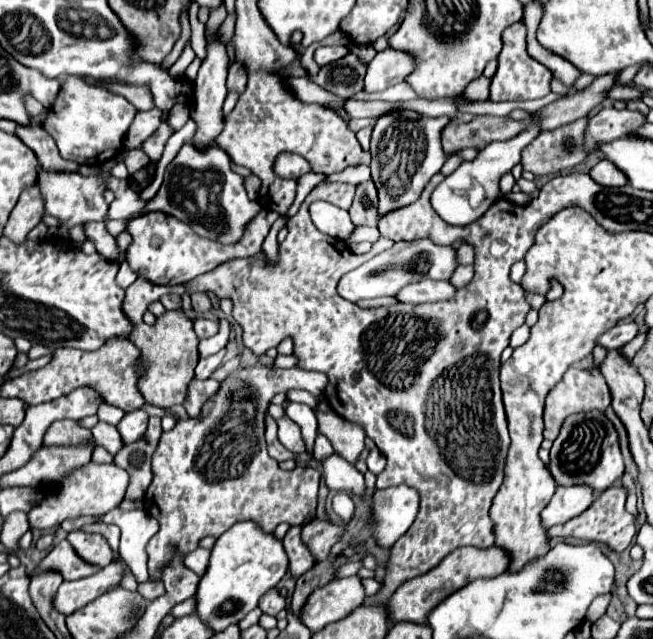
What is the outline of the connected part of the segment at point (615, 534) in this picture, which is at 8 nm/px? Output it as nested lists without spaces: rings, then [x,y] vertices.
[[[615,484],[611,488],[607,488],[605,492],[601,492],[593,504],[581,512],[577,518],[571,518],[569,522],[565,524],[559,524],[559,526],[553,526],[549,528],[549,538],[565,538],[565,536],[573,536],[573,538],[581,538],[581,540],[587,540],[587,542],[605,542],[611,550],[615,552],[623,552],[625,548],[629,548],[633,536],[637,534],[637,528],[635,528],[635,514],[627,512],[625,508],[625,500],[627,500],[627,488],[623,488],[621,484]]]

